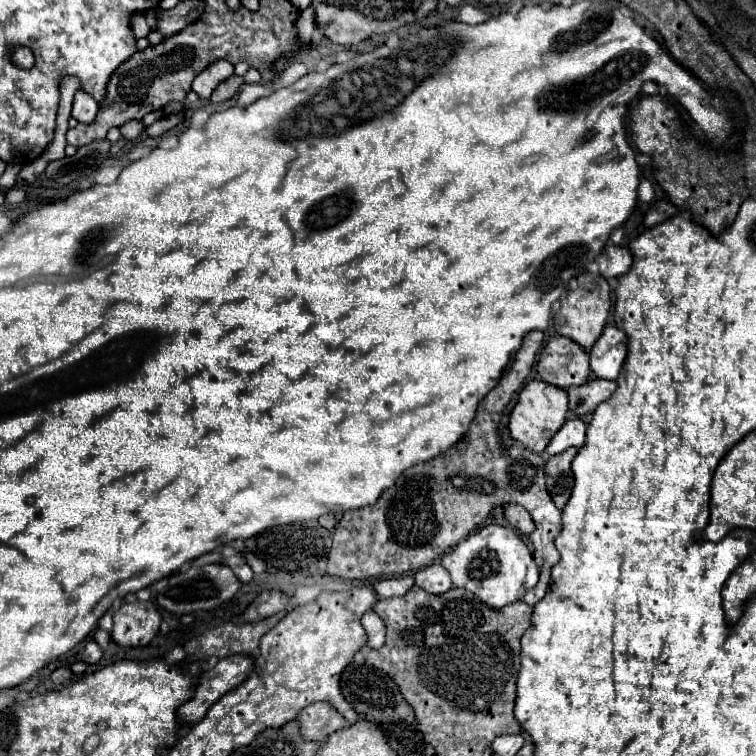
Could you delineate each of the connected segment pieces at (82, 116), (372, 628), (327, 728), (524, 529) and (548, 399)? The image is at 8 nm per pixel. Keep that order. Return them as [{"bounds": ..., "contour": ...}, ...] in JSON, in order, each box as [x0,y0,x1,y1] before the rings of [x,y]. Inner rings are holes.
[{"bounds":[72,90,98,122],"contour":[[[76,90],[74,94],[74,104],[72,104],[72,116],[78,120],[78,122],[92,122],[92,118],[96,116],[98,112],[98,102],[84,90]]]},{"bounds":[362,612,384,650],"contour":[[[366,612],[362,618],[362,624],[368,632],[368,646],[378,650],[384,646],[384,622],[374,614],[374,612]]]},{"bounds":[300,702,346,740],"contour":[[[316,702],[306,706],[300,714],[300,726],[304,726],[304,738],[326,740],[336,730],[346,726],[346,718],[328,702]]]},{"bounds":[504,506,536,536],"contour":[[[506,506],[504,508],[504,518],[510,522],[512,528],[520,530],[524,536],[530,536],[536,530],[532,516],[522,506]]]},{"bounds":[510,380,568,454],"contour":[[[530,380],[526,388],[520,392],[518,404],[510,412],[510,434],[514,440],[520,440],[528,450],[536,454],[544,454],[552,436],[564,426],[568,418],[568,394],[566,390],[552,386],[544,380]]]}]

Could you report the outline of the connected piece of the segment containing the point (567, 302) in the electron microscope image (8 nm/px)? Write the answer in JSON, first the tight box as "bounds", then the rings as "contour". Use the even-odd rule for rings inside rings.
{"bounds":[554,272,612,352],"contour":[[[586,272],[582,276],[578,276],[578,288],[572,290],[562,300],[560,310],[554,314],[554,328],[560,336],[568,336],[570,340],[576,340],[586,352],[590,352],[606,326],[606,320],[610,316],[610,308],[612,308],[612,298],[610,298],[608,282],[600,276]]]}

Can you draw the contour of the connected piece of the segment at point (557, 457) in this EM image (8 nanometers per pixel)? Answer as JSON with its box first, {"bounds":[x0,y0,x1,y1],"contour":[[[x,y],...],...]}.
{"bounds":[546,448,576,510],"contour":[[[568,448],[560,454],[554,454],[546,462],[546,486],[552,496],[552,502],[558,510],[562,510],[572,494],[574,488],[574,474],[572,474],[572,460],[576,456],[576,448]]]}

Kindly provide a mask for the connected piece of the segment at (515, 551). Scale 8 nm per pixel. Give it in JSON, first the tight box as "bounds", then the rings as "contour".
{"bounds":[442,524,540,608],"contour":[[[486,524],[472,532],[464,542],[442,556],[442,564],[450,572],[454,586],[474,592],[492,608],[504,608],[506,604],[522,600],[524,594],[536,586],[540,574],[532,552],[518,532],[498,524]]]}

